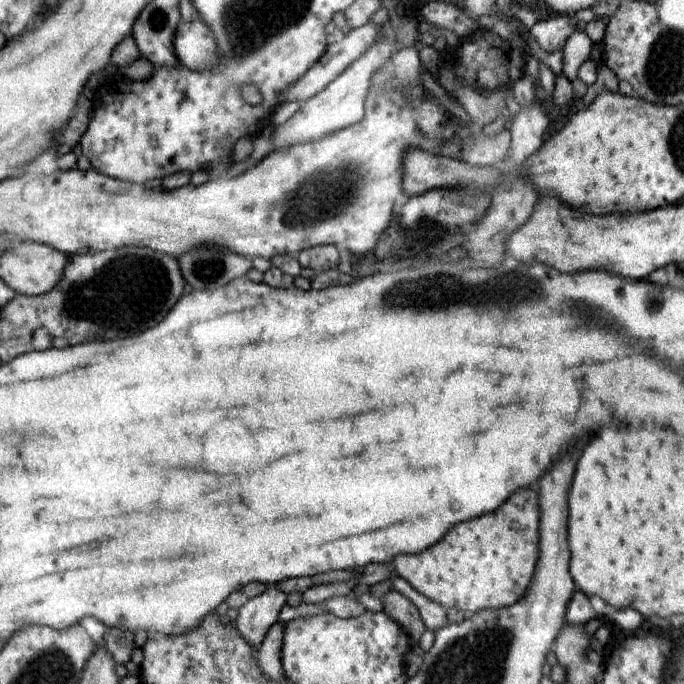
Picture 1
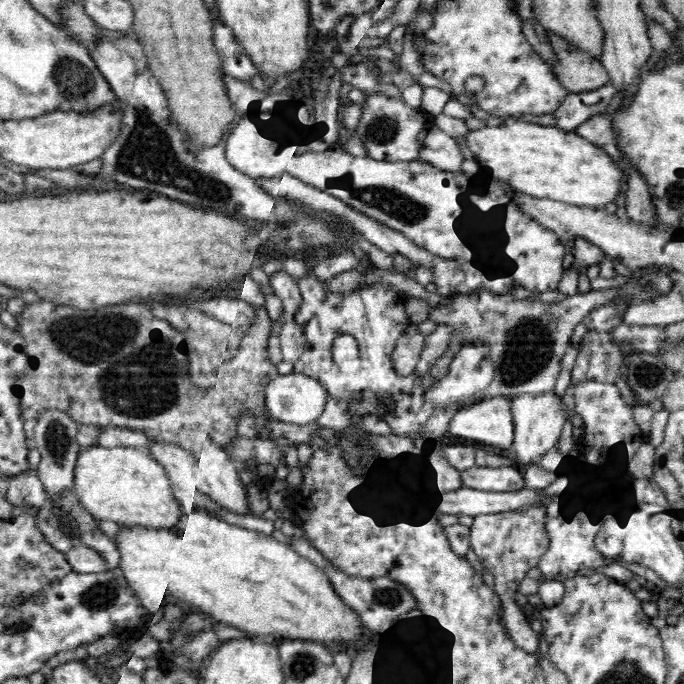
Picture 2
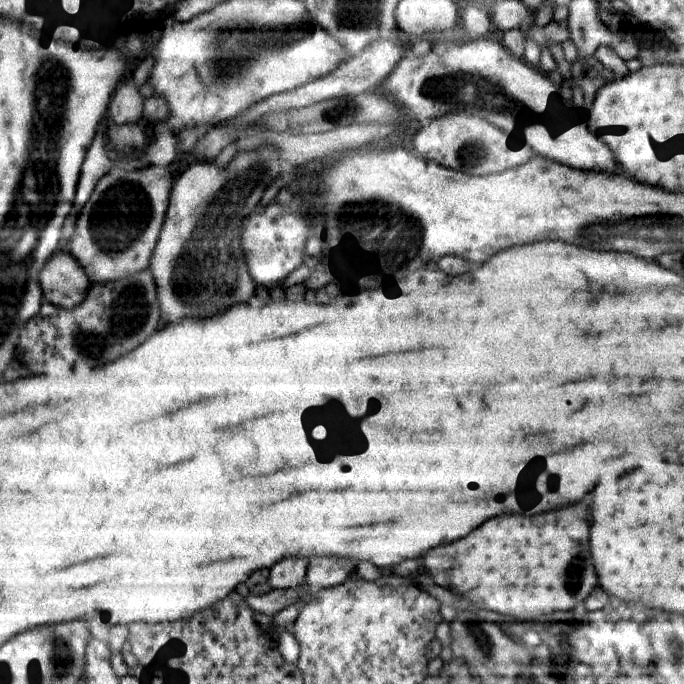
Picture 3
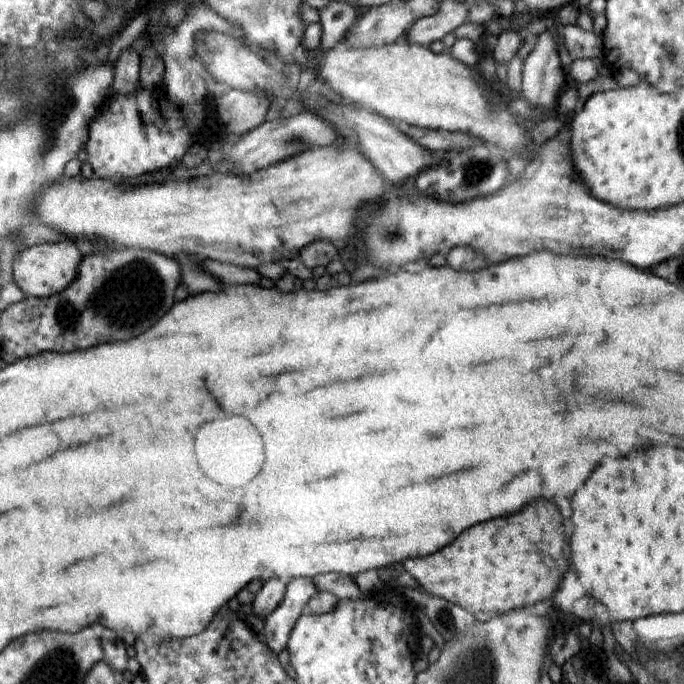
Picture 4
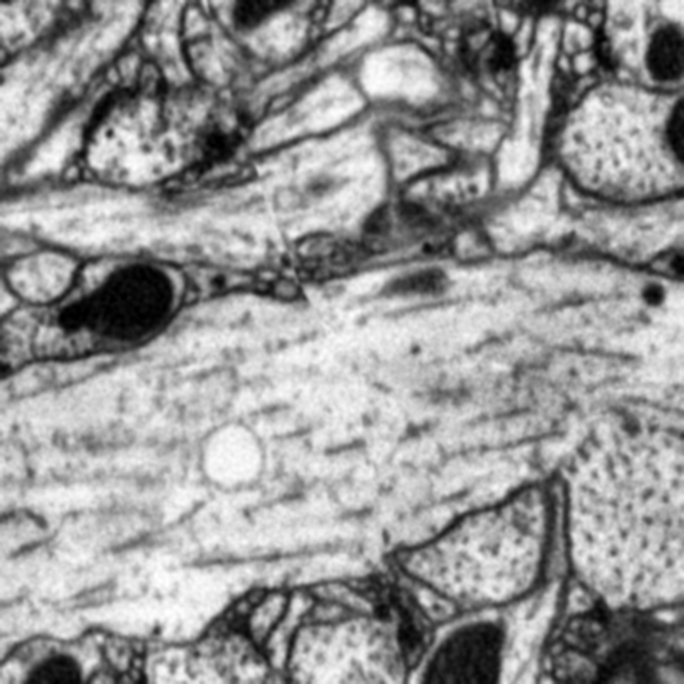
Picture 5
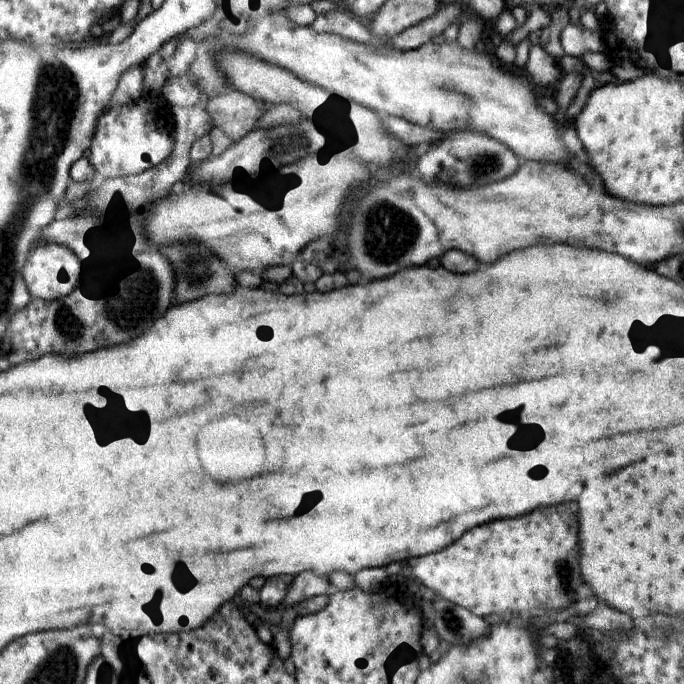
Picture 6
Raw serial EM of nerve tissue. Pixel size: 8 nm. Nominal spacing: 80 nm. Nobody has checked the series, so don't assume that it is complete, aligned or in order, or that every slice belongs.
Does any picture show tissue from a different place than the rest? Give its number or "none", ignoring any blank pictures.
2

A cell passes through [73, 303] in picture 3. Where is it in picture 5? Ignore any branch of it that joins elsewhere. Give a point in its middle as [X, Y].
[43, 278]

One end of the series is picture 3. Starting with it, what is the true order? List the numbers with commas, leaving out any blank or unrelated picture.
3, 6, 4, 5, 1

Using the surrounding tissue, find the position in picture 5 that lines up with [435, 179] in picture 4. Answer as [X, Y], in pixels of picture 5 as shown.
[433, 171]

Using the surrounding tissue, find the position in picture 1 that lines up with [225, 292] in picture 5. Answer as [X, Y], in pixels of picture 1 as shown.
[223, 284]

